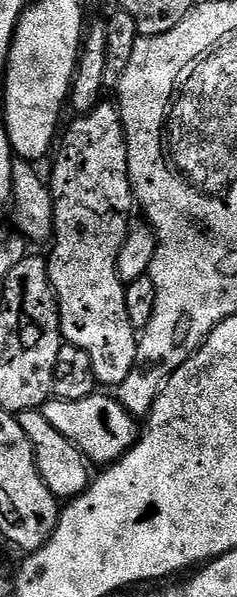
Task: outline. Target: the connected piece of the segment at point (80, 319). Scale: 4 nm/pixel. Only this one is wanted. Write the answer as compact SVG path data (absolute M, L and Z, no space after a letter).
M109 102L73 118L70 129L61 133L54 169L50 176L48 172L54 199L50 284L58 299L63 341L88 350L99 385L117 386L128 378L136 362L139 338L128 318L128 306L124 306L126 285L118 273L120 246L124 246L132 223L130 211L136 208L128 174L126 131L121 112Z

